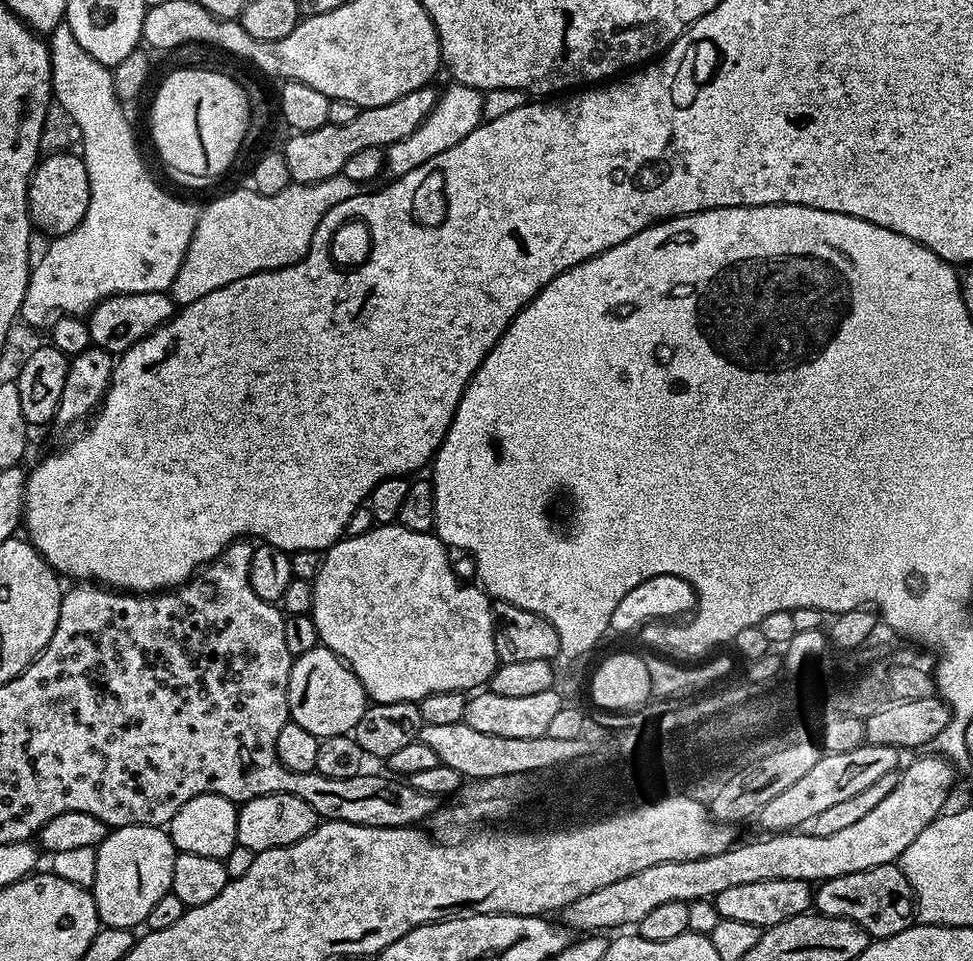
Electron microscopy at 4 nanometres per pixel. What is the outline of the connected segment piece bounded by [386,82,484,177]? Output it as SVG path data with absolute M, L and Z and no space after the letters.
M455 82L449 83L449 88L445 92L441 91L436 97L434 110L414 130L414 134L406 134L402 142L389 144L386 149L386 168L392 171L393 177L402 174L410 174L410 170L418 170L422 162L430 162L430 158L438 158L442 150L450 150L450 146L458 146L466 134L470 134L484 120L482 102L484 92L478 88L471 88L465 84Z

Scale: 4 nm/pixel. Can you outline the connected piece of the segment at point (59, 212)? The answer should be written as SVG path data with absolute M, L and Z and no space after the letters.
M71 151L45 155L32 172L32 181L28 183L28 215L32 223L48 235L48 238L65 236L82 222L90 206L90 178L86 166L79 155L72 156Z

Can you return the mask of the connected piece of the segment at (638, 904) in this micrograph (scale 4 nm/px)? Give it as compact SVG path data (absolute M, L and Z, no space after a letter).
M939 754L931 755L918 757L908 769L903 769L898 786L894 786L866 818L827 838L814 838L799 830L789 830L765 835L765 840L752 840L749 844L733 843L722 854L646 866L646 870L638 870L630 874L630 878L610 882L610 886L602 886L602 890L594 890L594 894L570 902L562 909L563 923L576 934L600 934L608 930L604 928L620 928L623 924L635 926L650 914L650 910L665 902L688 904L693 900L707 900L722 894L722 890L730 886L742 886L746 882L778 878L823 882L846 874L858 874L874 866L896 864L902 850L906 850L906 846L910 846L910 842L945 811L948 791L956 780L957 769L952 761Z

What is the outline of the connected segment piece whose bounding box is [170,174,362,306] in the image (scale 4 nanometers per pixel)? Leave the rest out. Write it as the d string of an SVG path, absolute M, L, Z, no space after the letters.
M341 174L313 184L290 183L280 193L269 196L263 196L246 186L237 192L228 192L225 196L218 197L213 204L202 208L196 217L196 229L190 238L186 258L182 258L182 266L178 266L178 274L170 289L172 301L177 306L198 302L198 298L206 298L206 294L222 286L230 286L230 282L238 282L238 278L297 264L310 250L314 230L318 230L318 222L322 222L324 215L338 206L338 202L346 202L346 198L359 196L361 191L361 185L350 182L350 178Z

